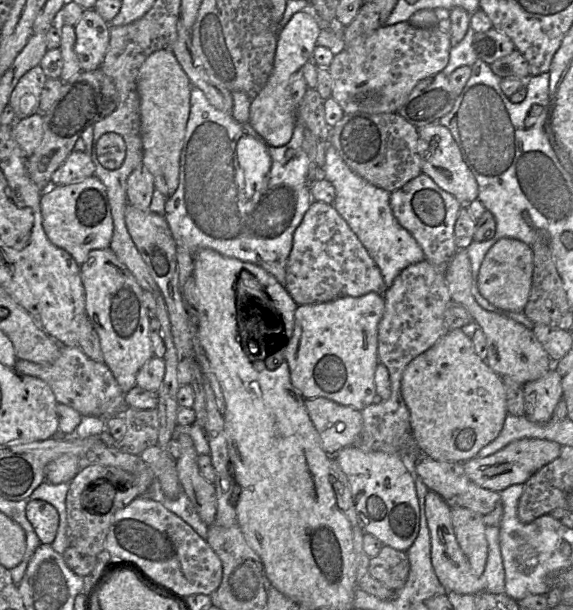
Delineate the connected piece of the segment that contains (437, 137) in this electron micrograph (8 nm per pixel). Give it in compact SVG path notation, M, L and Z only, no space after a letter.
M437 122L418 129L421 172L428 175L441 189L453 195L462 205L478 197L478 184L466 163L450 130Z

